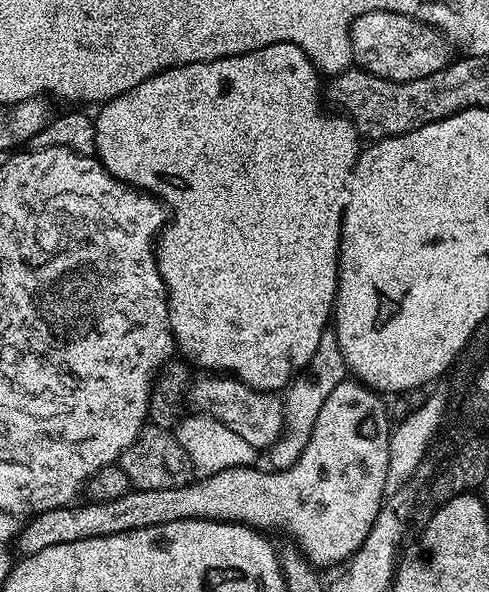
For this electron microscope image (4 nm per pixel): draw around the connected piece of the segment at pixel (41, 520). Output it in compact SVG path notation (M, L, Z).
M344 378L325 399L320 414L316 416L315 425L312 426L307 445L291 468L268 472L261 472L258 466L225 468L222 472L202 478L199 484L191 482L172 490L134 488L128 494L114 498L112 502L85 502L82 505L79 503L77 506L40 512L29 517L21 527L16 537L17 555L31 556L40 554L40 550L48 546L60 546L64 542L111 536L177 520L225 520L232 524L249 524L259 530L283 528L291 532L294 535L293 543L319 570L330 568L333 564L345 565L354 553L362 549L364 538L368 538L368 530L372 530L376 514L380 514L382 501L388 492L392 419L386 413L386 404L382 400L385 399L373 388L359 384L353 378Z

